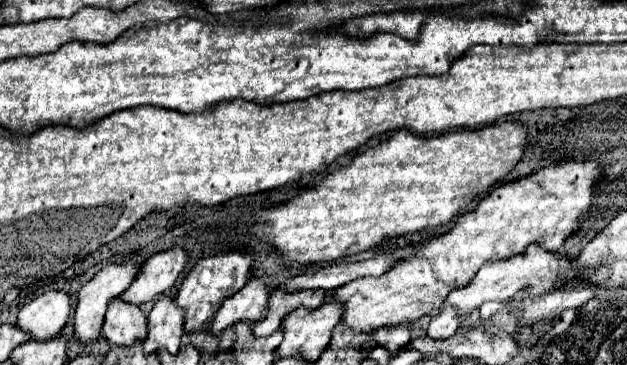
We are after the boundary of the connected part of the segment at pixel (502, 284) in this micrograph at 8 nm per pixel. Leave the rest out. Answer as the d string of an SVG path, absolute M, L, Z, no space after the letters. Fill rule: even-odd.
M531 244L519 256L483 264L481 270L471 278L471 282L467 286L455 288L455 292L449 292L443 306L455 308L457 316L467 316L467 314L471 314L471 310L479 308L483 302L489 302L489 300L537 298L541 294L547 294L551 288L555 288L561 282L561 274L563 274L563 256L549 252L549 250L541 248L539 244Z

